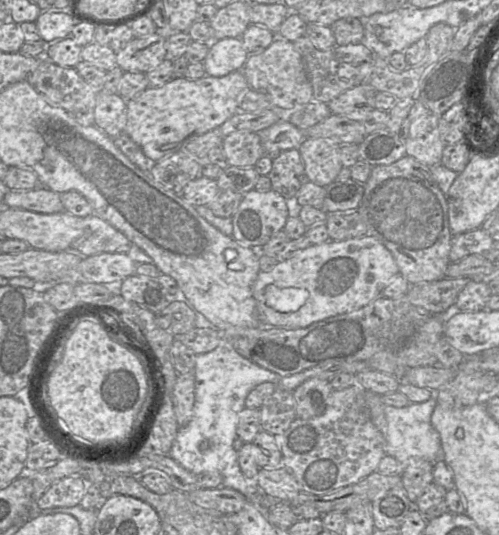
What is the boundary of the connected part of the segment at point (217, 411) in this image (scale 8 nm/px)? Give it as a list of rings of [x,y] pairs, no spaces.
[[[229,344],[196,356],[195,402],[193,416],[187,425],[180,427],[169,455],[193,474],[219,473],[222,486],[242,493],[247,499],[258,495],[258,487],[246,478],[239,467],[233,442],[237,438],[238,414],[245,408],[247,395],[264,382],[277,384],[281,376],[242,357]]]

